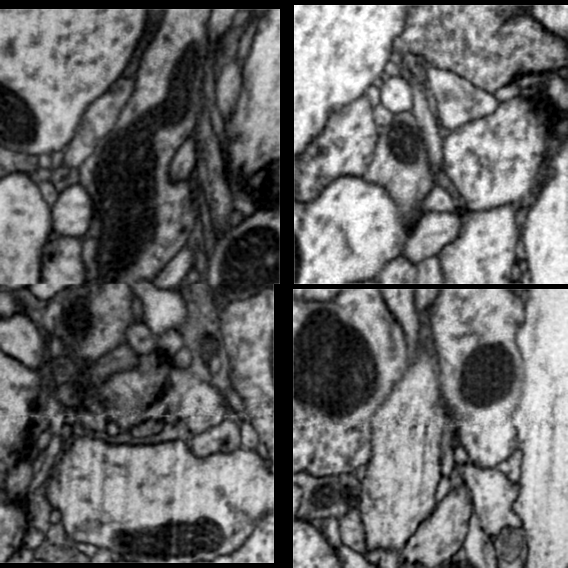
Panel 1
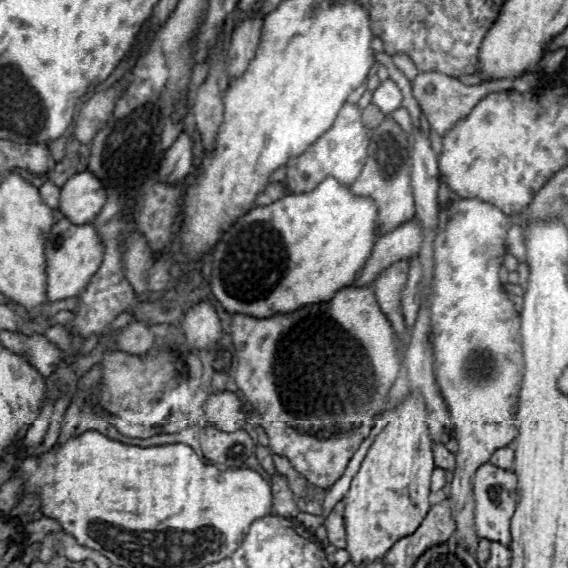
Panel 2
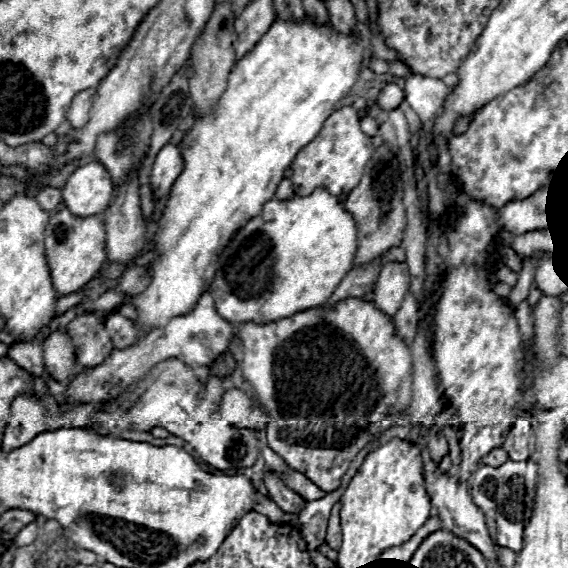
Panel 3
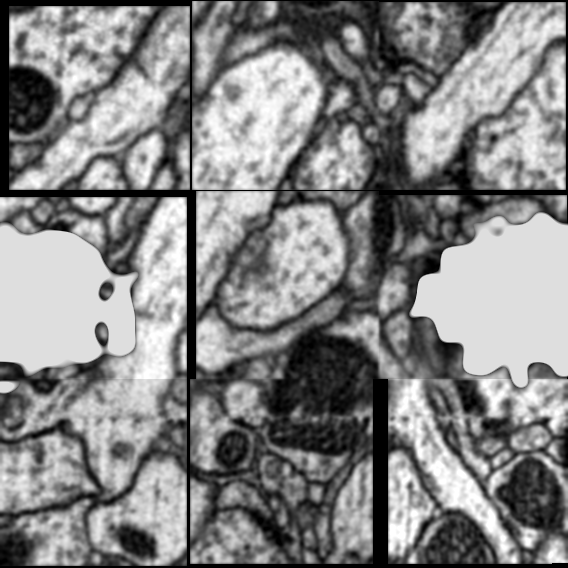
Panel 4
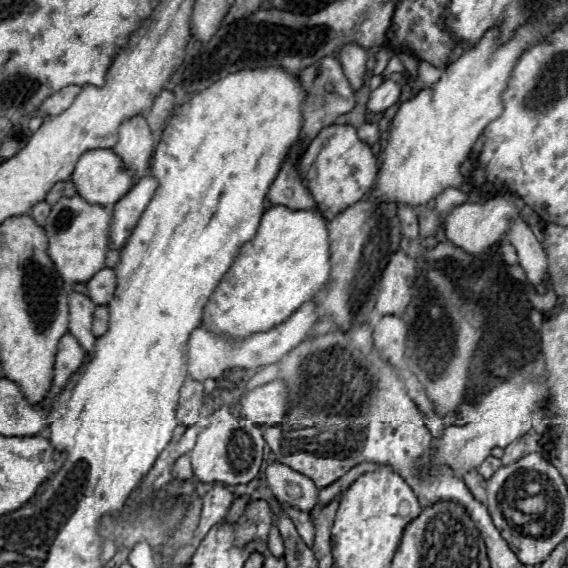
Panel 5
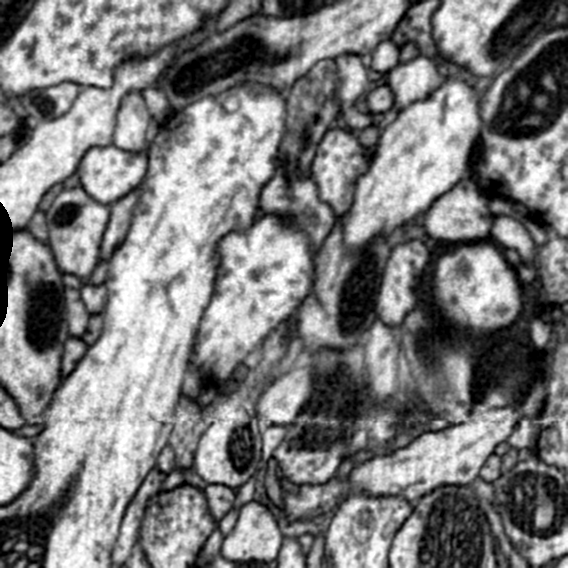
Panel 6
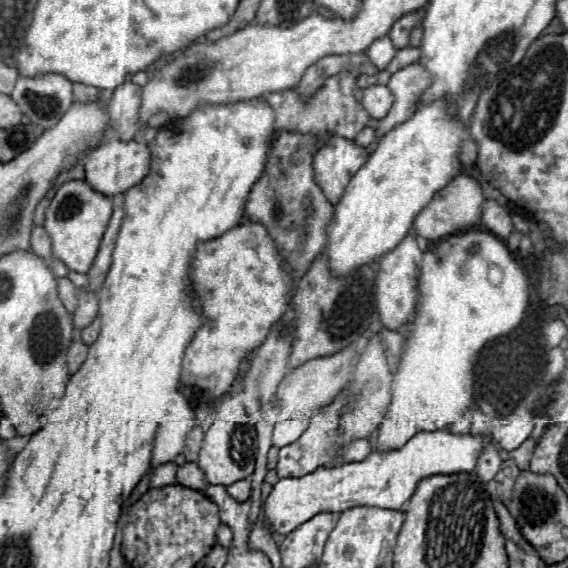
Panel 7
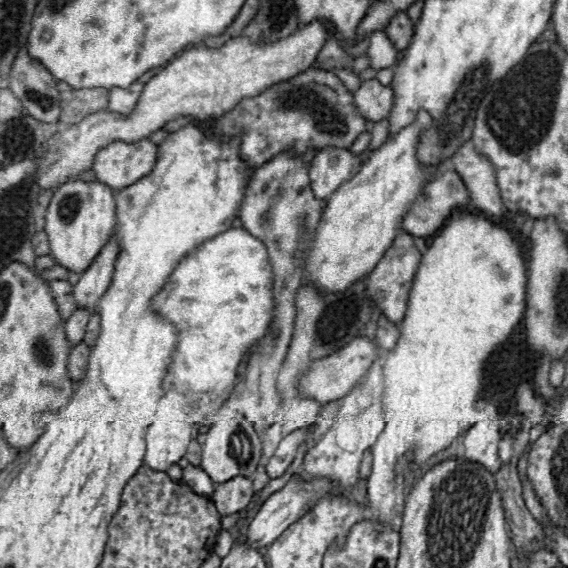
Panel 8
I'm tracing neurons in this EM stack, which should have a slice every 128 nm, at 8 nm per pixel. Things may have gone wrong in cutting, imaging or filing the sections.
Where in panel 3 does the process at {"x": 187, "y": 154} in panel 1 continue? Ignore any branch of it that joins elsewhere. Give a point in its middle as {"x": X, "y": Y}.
{"x": 168, "y": 167}

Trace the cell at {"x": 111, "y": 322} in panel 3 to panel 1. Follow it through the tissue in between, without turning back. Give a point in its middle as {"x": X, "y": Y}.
{"x": 138, "y": 335}

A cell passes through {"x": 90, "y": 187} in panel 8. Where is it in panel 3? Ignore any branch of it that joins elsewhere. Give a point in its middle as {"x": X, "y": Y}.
{"x": 75, "y": 245}

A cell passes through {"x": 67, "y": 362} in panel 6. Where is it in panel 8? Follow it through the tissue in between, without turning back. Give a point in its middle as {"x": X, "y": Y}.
{"x": 78, "y": 363}

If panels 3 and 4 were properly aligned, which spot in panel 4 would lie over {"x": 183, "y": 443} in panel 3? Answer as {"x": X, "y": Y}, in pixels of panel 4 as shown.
{"x": 180, "y": 441}

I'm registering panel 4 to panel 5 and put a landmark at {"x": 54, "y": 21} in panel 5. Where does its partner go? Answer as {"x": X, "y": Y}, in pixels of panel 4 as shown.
{"x": 63, "y": 27}

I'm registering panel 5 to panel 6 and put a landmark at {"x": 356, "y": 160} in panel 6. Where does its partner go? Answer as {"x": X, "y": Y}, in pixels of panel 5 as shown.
{"x": 356, "y": 160}

